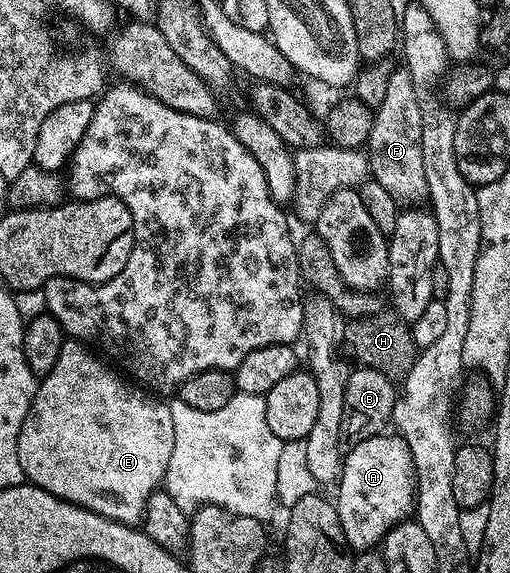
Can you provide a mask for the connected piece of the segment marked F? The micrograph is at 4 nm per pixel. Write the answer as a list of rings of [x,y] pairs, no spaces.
[[[395,68],[388,80],[388,91],[385,92],[384,101],[374,109],[374,122],[368,142],[368,169],[372,180],[380,183],[388,195],[400,207],[418,207],[429,198],[428,179],[424,177],[424,155],[420,155],[420,135],[424,124],[422,117],[422,101],[418,98],[419,86],[415,85],[409,68]]]

